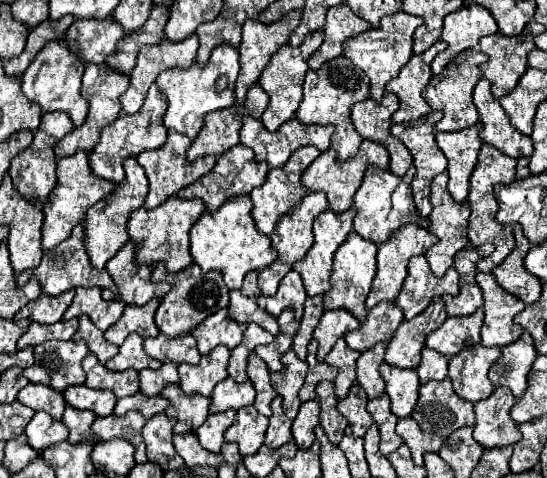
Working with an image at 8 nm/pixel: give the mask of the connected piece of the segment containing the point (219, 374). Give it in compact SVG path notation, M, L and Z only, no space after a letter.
M216 346L210 354L202 356L202 360L196 366L180 364L180 388L186 394L202 394L210 396L214 386L224 380L226 364L230 358L230 350L226 346Z

